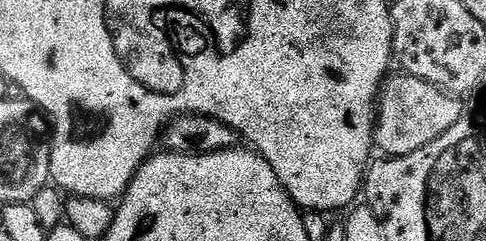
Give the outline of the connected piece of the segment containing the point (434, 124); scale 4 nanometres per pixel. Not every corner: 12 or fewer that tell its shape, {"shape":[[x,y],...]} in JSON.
{"shape":[[403,72],[385,81],[374,146],[410,156],[450,132],[461,99]]}

